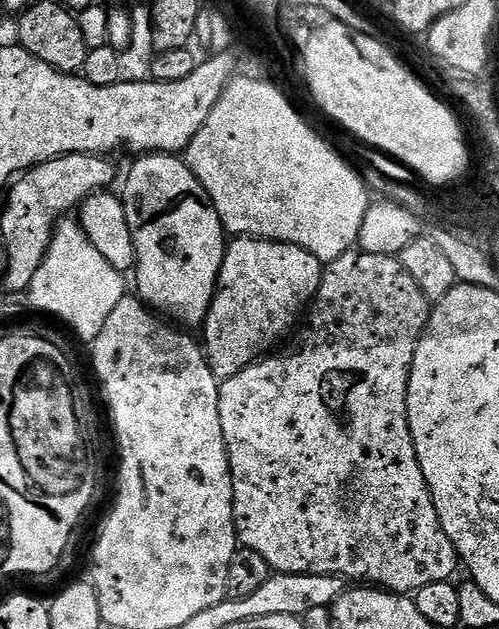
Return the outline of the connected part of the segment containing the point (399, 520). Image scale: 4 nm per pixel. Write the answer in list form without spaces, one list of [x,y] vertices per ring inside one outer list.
[[[353,249],[324,267],[320,288],[307,315],[308,324],[289,351],[281,355],[269,354],[220,383],[218,413],[222,417],[222,433],[228,446],[232,508],[239,546],[254,549],[254,553],[259,553],[272,566],[273,572],[281,575],[338,575],[345,581],[360,579],[356,581],[393,593],[414,593],[422,589],[422,585],[451,580],[458,568],[458,556],[450,537],[446,537],[442,529],[442,521],[438,521],[438,509],[434,509],[428,482],[422,477],[408,420],[408,382],[418,341],[428,328],[430,300],[418,287],[418,281],[406,273],[397,256]]]

